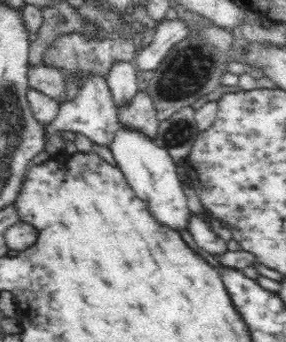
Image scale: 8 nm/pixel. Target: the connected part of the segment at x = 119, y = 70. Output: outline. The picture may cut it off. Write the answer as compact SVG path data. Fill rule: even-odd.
M118 61L109 70L106 83L112 91L116 109L134 99L134 95L139 91L137 74L139 73L132 61Z

